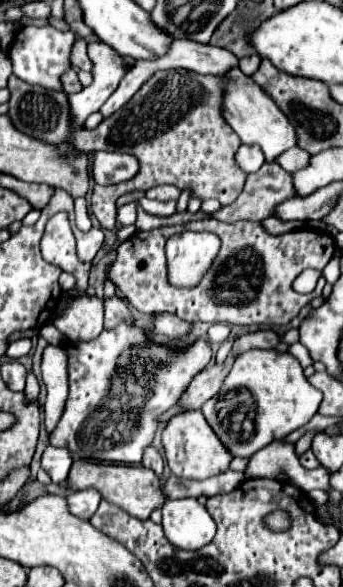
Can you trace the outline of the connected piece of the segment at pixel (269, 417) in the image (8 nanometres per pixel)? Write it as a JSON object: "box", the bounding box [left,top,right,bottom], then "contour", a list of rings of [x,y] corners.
{"box":[202,349,320,457],"contour":[[[250,349],[236,357],[220,393],[202,405],[202,413],[234,457],[250,457],[264,445],[306,425],[320,401],[320,391],[308,383],[298,359],[292,359],[290,353]]]}

